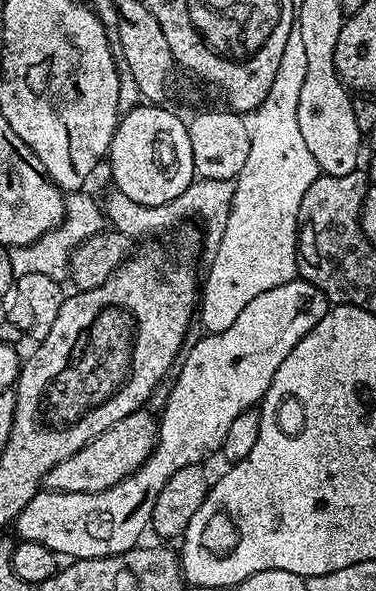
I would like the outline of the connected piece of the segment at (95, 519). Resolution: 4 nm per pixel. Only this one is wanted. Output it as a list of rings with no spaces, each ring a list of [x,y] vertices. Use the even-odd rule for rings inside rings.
[[[303,279],[291,281],[282,287],[274,287],[270,291],[262,291],[262,295],[257,295],[254,299],[250,299],[250,303],[246,303],[246,307],[242,307],[242,315],[238,315],[238,319],[234,319],[234,323],[230,323],[230,327],[226,327],[226,331],[204,335],[204,338],[202,338],[192,350],[189,348],[187,352],[183,354],[182,360],[178,365],[180,374],[177,375],[176,382],[173,383],[172,390],[168,393],[168,402],[164,405],[164,415],[163,413],[161,414],[158,423],[156,452],[149,457],[148,462],[144,464],[143,468],[139,469],[137,473],[132,474],[127,481],[123,482],[122,490],[124,489],[124,497],[120,494],[120,491],[109,491],[96,496],[84,496],[78,492],[54,492],[52,490],[41,489],[21,511],[21,515],[24,516],[24,529],[21,529],[18,535],[23,540],[41,542],[44,546],[50,547],[54,552],[70,555],[74,559],[79,558],[81,555],[84,557],[113,557],[119,553],[125,553],[127,549],[137,548],[137,546],[141,544],[140,536],[143,535],[144,529],[146,533],[146,530],[151,526],[156,496],[158,495],[158,491],[162,491],[162,487],[166,487],[166,479],[170,479],[170,475],[174,475],[174,471],[178,471],[182,467],[190,467],[191,465],[204,463],[204,460],[206,460],[215,449],[217,452],[217,450],[223,446],[224,440],[226,439],[226,431],[230,431],[230,423],[234,423],[234,419],[238,419],[238,415],[242,415],[248,409],[259,406],[260,402],[264,400],[264,392],[270,387],[270,383],[274,379],[274,371],[278,371],[278,367],[282,367],[282,359],[286,359],[286,355],[290,355],[290,351],[294,351],[296,344],[326,316],[329,308],[330,302],[328,298],[325,297],[316,286]],[[28,525],[44,525],[44,533],[40,533],[40,537],[36,537],[36,533],[32,533],[32,529],[28,529]]]

